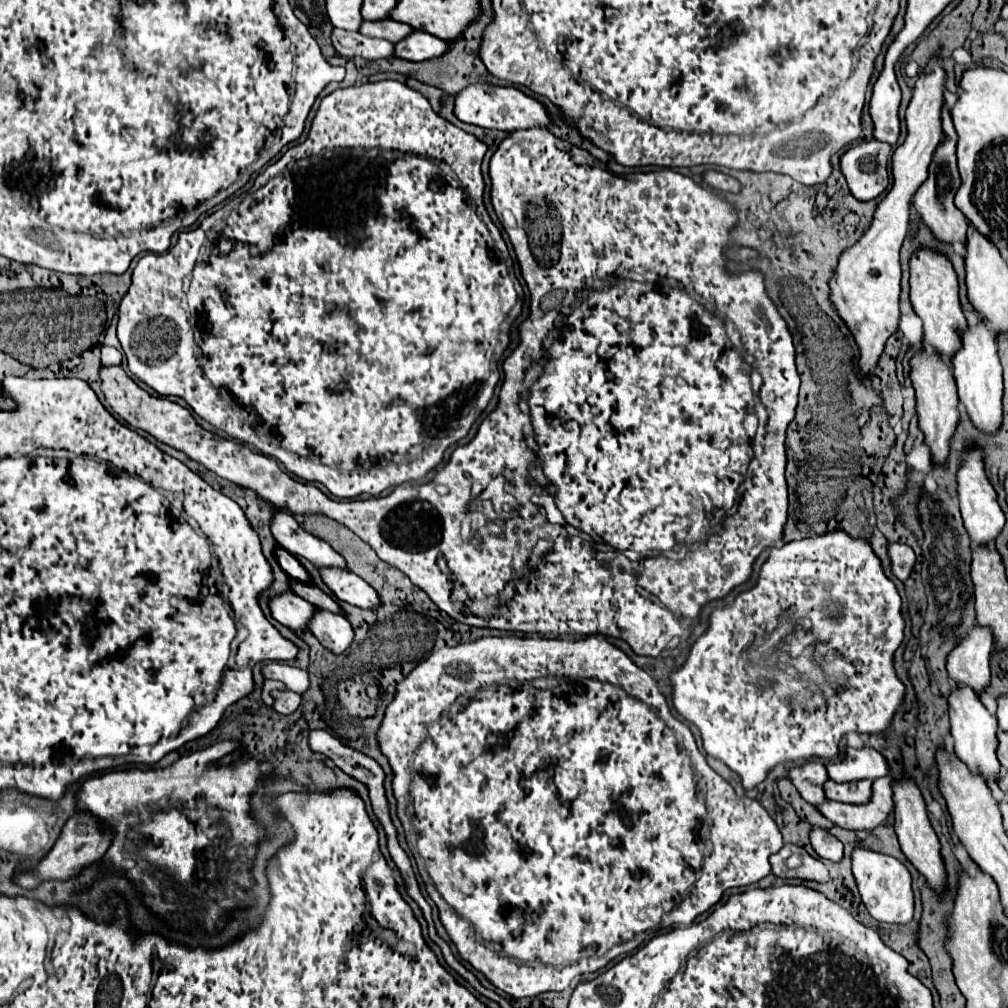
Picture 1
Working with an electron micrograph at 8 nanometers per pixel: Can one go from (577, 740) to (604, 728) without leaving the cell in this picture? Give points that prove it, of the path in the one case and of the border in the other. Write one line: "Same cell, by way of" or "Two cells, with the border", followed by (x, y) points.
Same cell, by way of (592, 735)

